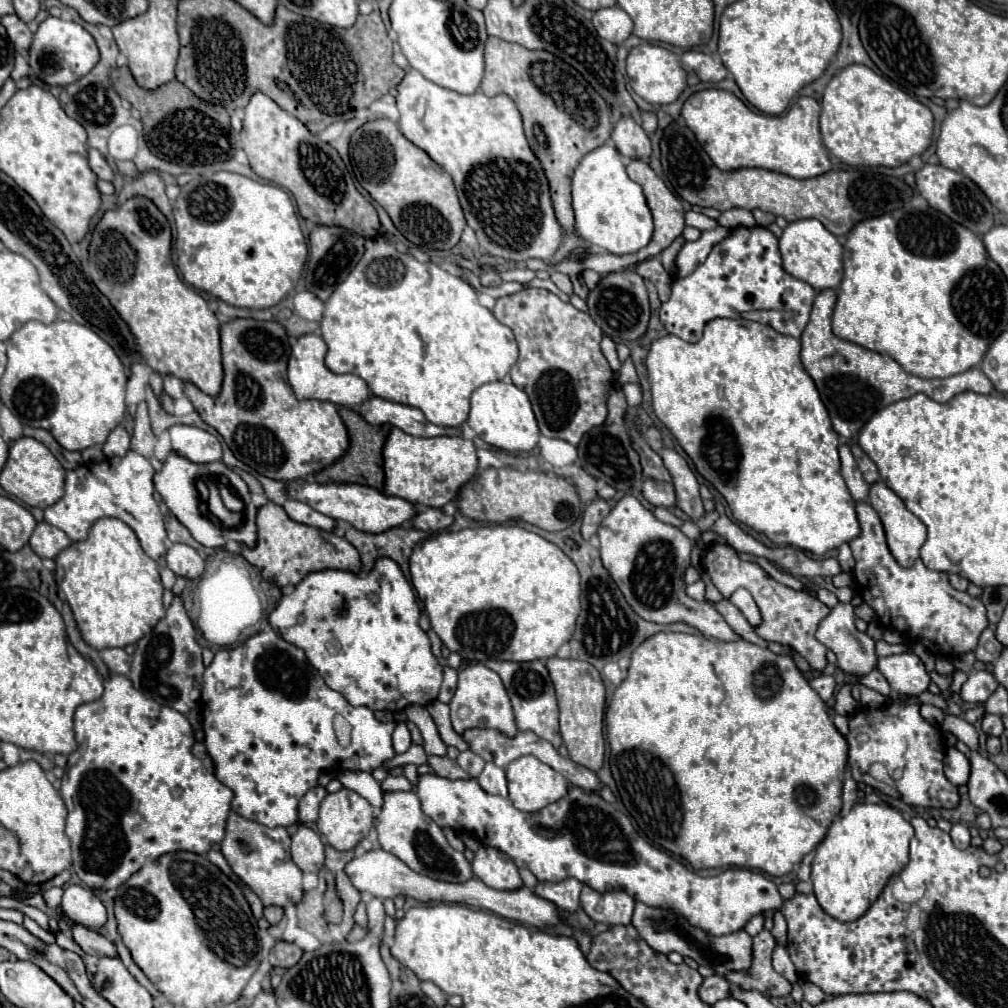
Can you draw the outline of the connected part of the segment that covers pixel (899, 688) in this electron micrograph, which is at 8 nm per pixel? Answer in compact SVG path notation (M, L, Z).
M915 653L879 657L877 669L889 681L895 695L917 695L929 687L929 673Z

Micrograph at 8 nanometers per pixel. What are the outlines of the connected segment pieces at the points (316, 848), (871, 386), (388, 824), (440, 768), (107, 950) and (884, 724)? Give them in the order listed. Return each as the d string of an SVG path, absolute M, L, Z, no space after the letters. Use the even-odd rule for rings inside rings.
M301 823L291 837L291 857L303 873L317 873L323 867L325 845L313 829Z
M825 289L817 295L811 311L811 319L801 335L801 363L805 371L813 377L821 401L825 403L833 429L845 437L853 439L859 429L871 419L871 413L877 413L883 409L883 405L891 405L895 401L913 397L917 393L925 393L933 401L947 403L951 397L963 391L975 391L975 393L991 393L993 385L985 377L985 373L977 367L945 377L945 379L921 379L915 375L909 375L901 369L897 361L893 361L889 355L879 355L875 351L869 351L865 347L859 347L855 343L839 339L831 331L831 313L837 301L837 293L833 289Z
M415 791L385 793L383 801L385 803L383 803L381 813L375 821L375 829L377 829L381 849L385 849L391 855L395 855L397 859L401 859L413 871L419 871L419 873L423 873L431 879L437 879L437 881L465 883L465 881L473 879L471 863L465 859L465 855L461 851L455 851L447 843L441 827L431 817L427 817L423 813L421 801L415 795Z
M429 757L429 765L433 767L433 771L439 777L445 779L471 779L469 773L465 773L455 761L451 761L449 757Z
M63 915L63 919L69 923L71 931L73 931L73 939L77 941L77 945L87 953L87 955L95 955L95 957L117 957L115 945L105 939L103 935L83 927L83 925L75 925L69 917Z
M891 703L879 709L863 709L849 717L849 729L849 765L855 781L900 799L907 805L957 807L957 787L943 775L943 735L935 725L921 717L917 703Z

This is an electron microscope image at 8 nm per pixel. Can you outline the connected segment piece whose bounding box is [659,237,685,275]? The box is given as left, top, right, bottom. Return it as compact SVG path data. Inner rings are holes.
M677 237L659 257L661 257L661 265L665 267L665 271L667 273L675 273L675 255L677 255L677 251L683 247L683 243L685 243L685 239L683 237Z

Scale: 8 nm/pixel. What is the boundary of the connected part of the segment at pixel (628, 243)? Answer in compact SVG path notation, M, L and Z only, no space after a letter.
M603 145L587 153L573 173L575 231L589 243L613 253L631 255L643 249L653 235L653 219L645 195L625 171L625 163L613 145Z

